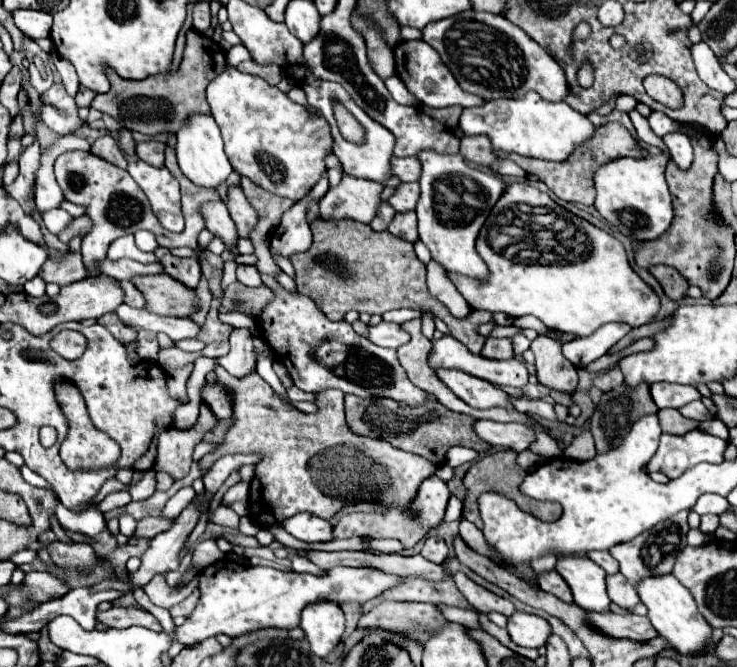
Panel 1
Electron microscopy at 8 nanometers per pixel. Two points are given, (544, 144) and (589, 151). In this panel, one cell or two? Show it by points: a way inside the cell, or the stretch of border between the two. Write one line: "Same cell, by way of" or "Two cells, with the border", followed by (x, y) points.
Two cells, with the border (506, 152), (506, 154), (519, 154), (550, 162), (565, 161), (578, 146), (581, 146), (581, 143), (584, 143), (593, 135), (595, 126)

